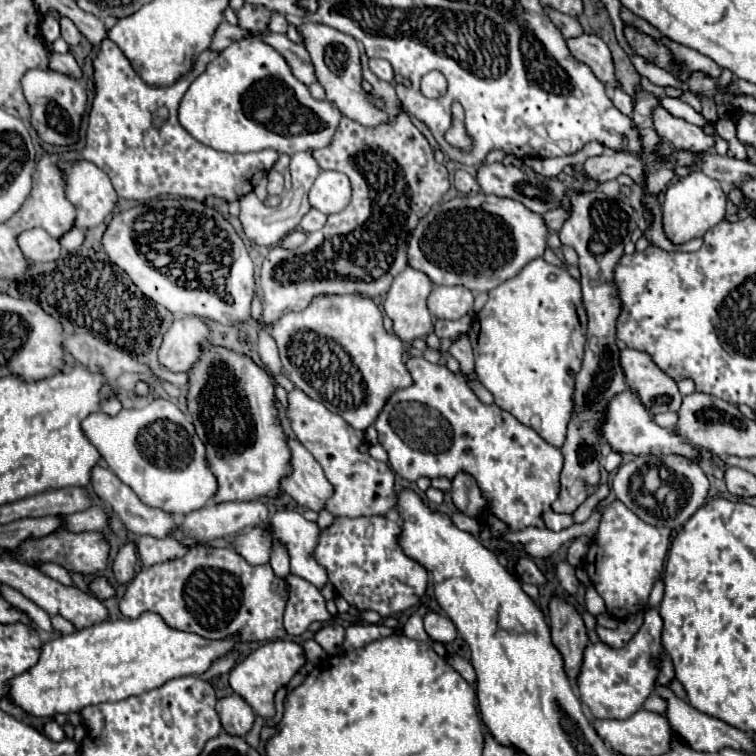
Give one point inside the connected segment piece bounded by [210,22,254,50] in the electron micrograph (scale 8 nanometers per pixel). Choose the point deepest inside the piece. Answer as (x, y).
(225, 34)

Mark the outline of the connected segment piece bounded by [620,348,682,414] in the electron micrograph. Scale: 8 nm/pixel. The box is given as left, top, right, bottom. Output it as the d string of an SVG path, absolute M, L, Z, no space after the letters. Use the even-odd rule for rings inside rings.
M626 348L620 354L620 362L628 386L632 390L638 390L642 404L652 414L680 410L682 394L678 390L676 380L662 372L646 352Z

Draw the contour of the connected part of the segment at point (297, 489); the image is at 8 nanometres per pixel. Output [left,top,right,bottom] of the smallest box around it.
[280,438,332,512]

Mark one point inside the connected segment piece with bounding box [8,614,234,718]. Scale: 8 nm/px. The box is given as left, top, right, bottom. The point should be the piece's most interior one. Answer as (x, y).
(115, 659)

